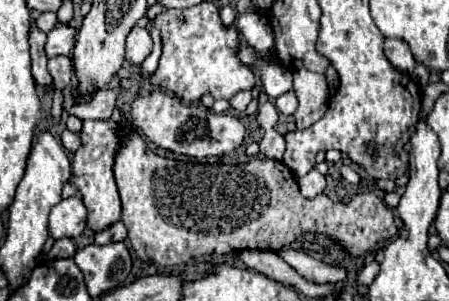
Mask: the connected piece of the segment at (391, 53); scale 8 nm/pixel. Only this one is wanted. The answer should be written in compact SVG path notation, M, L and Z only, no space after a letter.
M388 38L384 42L384 54L388 58L388 62L398 70L398 72L404 72L404 74L410 74L416 66L414 62L414 56L410 54L410 48L406 46L406 42L402 40L396 40L396 38Z

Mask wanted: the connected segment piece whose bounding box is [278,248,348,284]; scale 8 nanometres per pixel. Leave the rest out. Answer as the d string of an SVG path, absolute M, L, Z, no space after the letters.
M282 250L278 252L300 276L304 276L310 282L316 284L324 284L324 282L342 282L346 280L348 272L344 266L336 266L336 264L326 264L322 260L316 260L304 252L298 250Z

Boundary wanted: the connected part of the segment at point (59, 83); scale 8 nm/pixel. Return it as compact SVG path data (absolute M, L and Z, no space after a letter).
M52 56L52 58L48 60L48 72L50 72L50 76L52 76L52 86L54 86L54 90L68 92L68 90L72 88L74 68L72 68L70 56Z

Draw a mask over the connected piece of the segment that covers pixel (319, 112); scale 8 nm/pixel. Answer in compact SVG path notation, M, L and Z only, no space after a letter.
M306 68L294 70L294 94L298 98L298 110L294 112L298 130L312 126L328 110L328 84L324 74L310 72Z

